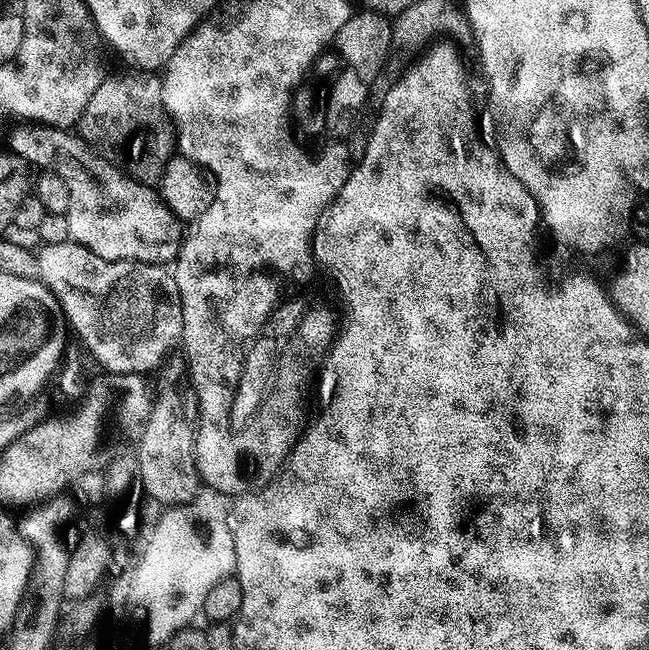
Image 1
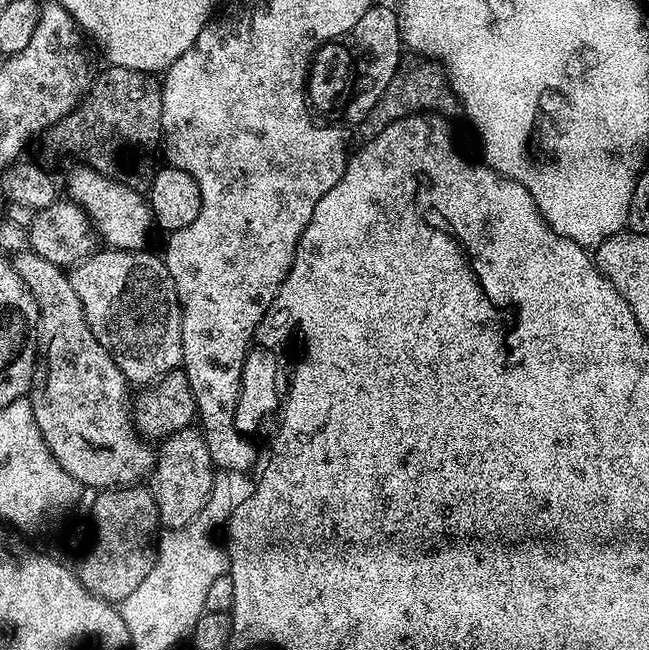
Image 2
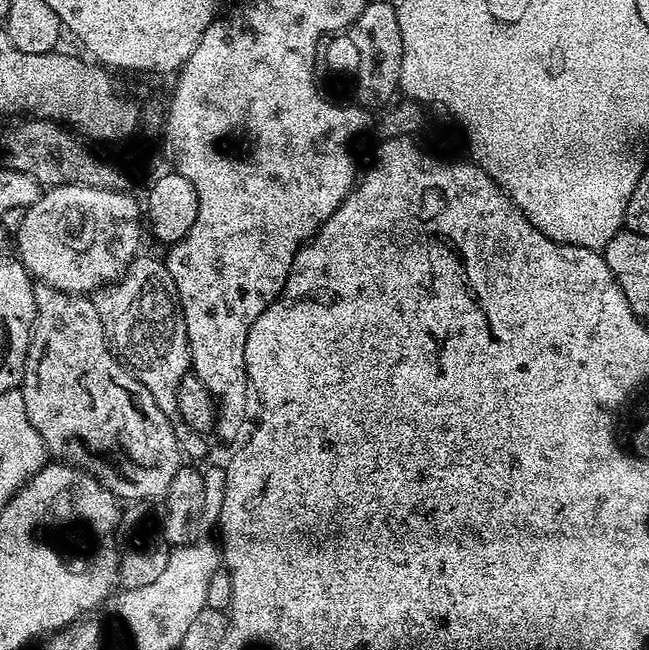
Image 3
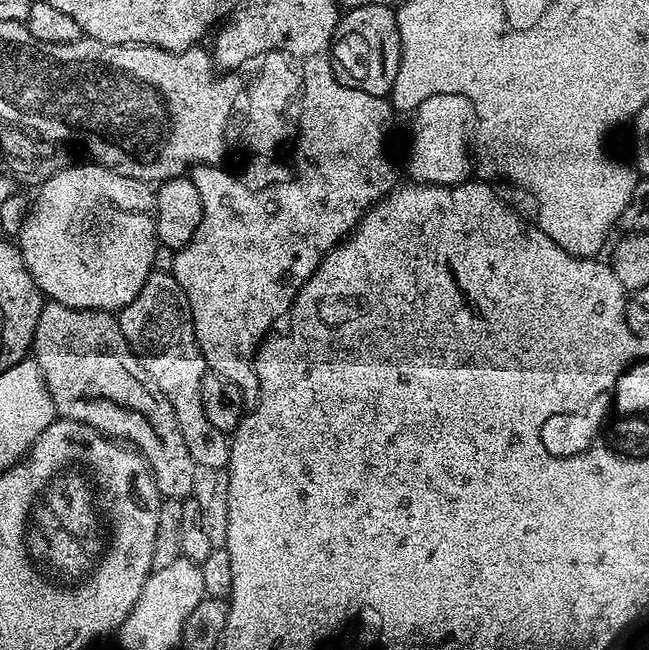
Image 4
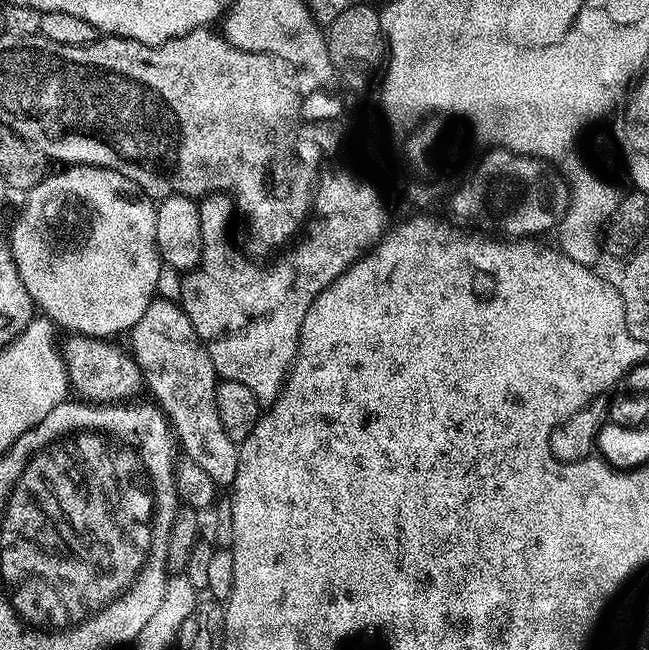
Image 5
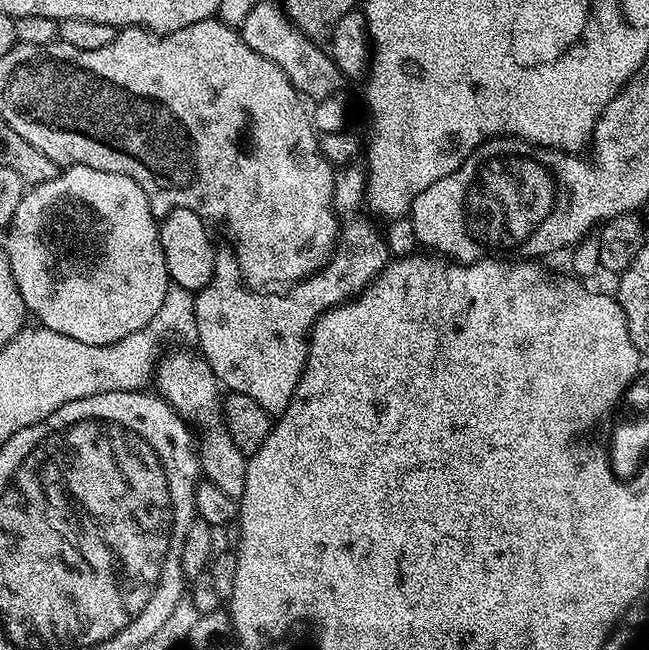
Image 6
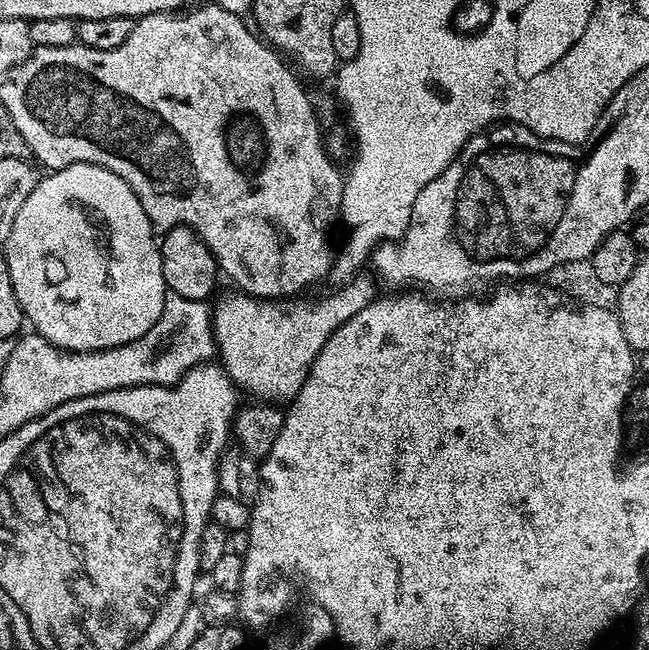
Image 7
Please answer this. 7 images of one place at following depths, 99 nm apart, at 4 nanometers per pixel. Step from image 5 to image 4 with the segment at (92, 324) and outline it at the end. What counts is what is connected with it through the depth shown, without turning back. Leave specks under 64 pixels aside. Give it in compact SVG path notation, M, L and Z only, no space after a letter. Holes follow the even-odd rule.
M95 162L87 163L64 168L61 172L60 169L53 171L39 185L40 193L31 201L18 247L41 297L53 304L116 314L138 298L138 290L142 290L146 278L154 270L158 247L156 194L151 184L126 178Z

